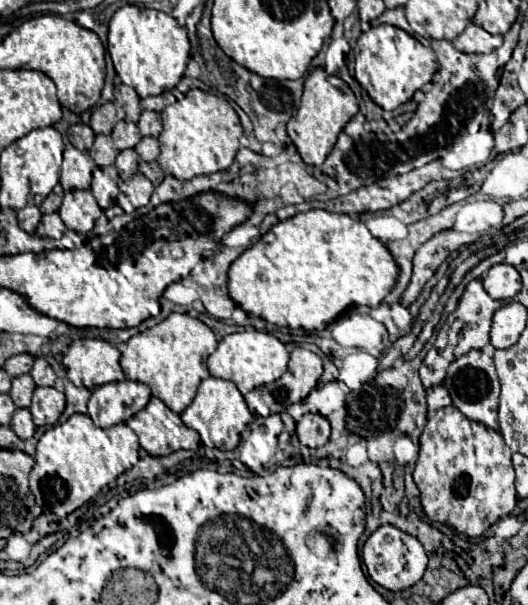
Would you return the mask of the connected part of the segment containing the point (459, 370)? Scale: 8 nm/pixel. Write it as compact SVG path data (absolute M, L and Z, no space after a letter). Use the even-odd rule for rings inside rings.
M469 351L463 357L455 359L449 369L447 377L443 379L443 387L449 391L453 405L471 421L485 425L487 429L499 431L497 421L497 407L499 407L499 377L493 365L493 357L483 351Z

